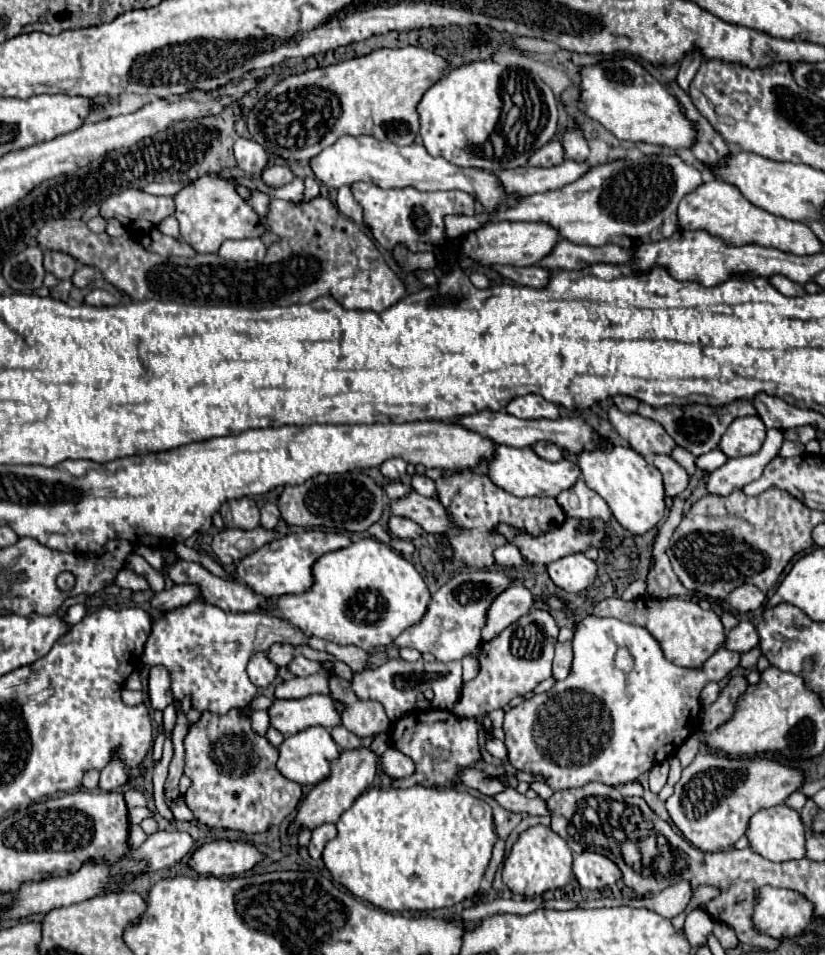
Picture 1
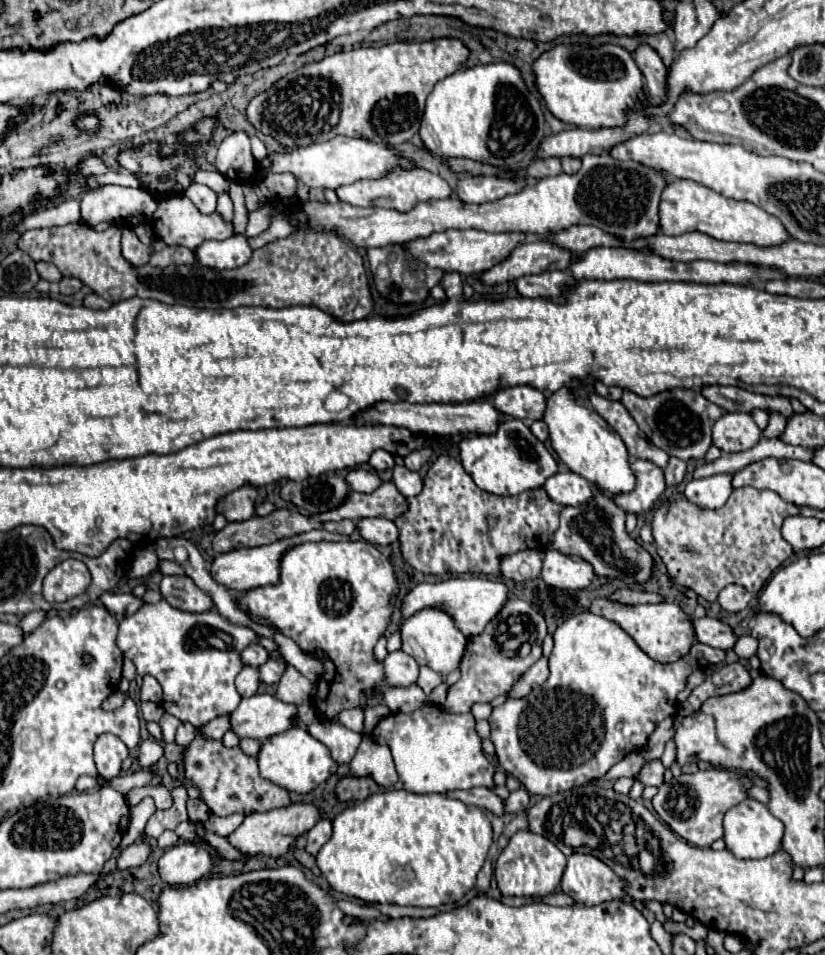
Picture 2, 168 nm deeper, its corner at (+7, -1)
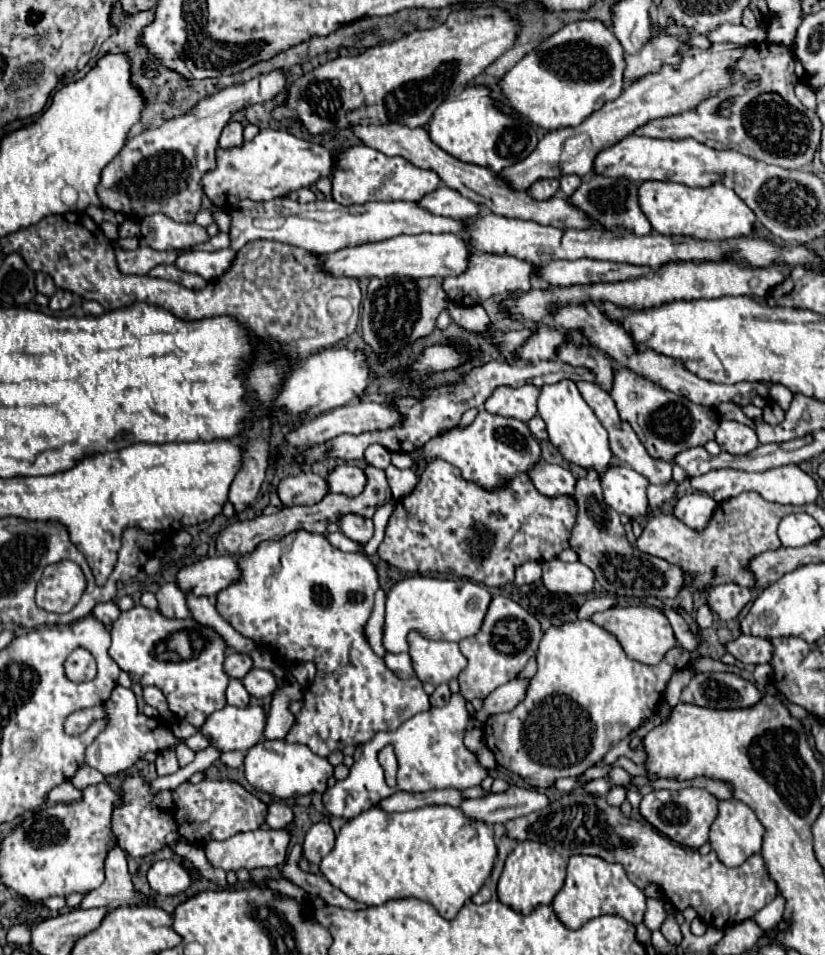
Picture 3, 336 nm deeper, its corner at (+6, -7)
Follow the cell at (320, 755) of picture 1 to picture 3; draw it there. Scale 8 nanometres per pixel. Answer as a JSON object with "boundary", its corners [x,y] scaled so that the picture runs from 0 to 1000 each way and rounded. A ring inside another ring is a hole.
{"boundary":[[[314,775],[307,783],[299,785],[295,806],[299,819],[307,825],[324,829],[338,838],[370,834],[377,829],[394,829],[396,817],[404,813],[404,802],[396,794],[379,790],[367,779],[350,779],[345,775]]]}

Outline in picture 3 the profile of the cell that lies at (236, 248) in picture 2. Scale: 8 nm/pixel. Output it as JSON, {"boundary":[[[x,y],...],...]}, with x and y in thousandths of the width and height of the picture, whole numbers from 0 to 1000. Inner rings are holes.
{"boundary":[[[280,260],[263,262],[263,264],[248,264],[248,262],[229,262],[215,268],[212,279],[222,285],[234,285],[246,289],[248,293],[261,293],[263,289],[273,287],[285,270],[285,264]]]}

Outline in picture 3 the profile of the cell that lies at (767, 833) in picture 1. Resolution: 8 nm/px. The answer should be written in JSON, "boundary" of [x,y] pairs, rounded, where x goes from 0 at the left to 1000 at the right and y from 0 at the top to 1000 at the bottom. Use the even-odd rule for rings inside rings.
{"boundary":[[[872,838],[872,852],[862,863],[859,884],[879,907],[896,907],[908,896],[922,892],[925,873],[927,873],[927,867],[922,865],[922,861],[918,859],[915,850],[908,844],[903,844],[896,838]]]}

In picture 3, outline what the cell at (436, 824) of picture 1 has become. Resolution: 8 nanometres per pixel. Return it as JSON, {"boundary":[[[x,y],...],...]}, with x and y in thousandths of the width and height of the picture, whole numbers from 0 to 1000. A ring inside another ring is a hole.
{"boundary":[[[455,844],[425,857],[413,867],[406,888],[389,903],[389,913],[406,930],[418,934],[430,945],[459,949],[474,940],[508,940],[525,947],[539,963],[549,963],[561,951],[564,942],[578,936],[585,924],[593,919],[600,898],[602,888],[598,882],[598,867],[564,857],[556,846],[515,844],[496,850],[472,852]]]}

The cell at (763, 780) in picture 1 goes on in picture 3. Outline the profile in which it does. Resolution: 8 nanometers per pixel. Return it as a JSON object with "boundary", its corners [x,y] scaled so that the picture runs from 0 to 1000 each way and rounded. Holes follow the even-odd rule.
{"boundary":[[[828,825],[828,827],[796,827],[777,836],[775,852],[801,873],[833,888],[847,888],[859,877],[859,865],[869,857],[869,836],[855,825]]]}

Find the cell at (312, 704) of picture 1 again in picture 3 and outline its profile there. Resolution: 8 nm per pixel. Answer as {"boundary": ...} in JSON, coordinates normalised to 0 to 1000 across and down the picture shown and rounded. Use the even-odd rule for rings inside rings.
{"boundary":[[[273,739],[258,746],[258,750],[248,754],[241,766],[248,773],[253,773],[256,781],[265,783],[268,787],[278,785],[297,787],[316,775],[321,752],[324,750],[316,739],[297,739],[297,741]]]}

